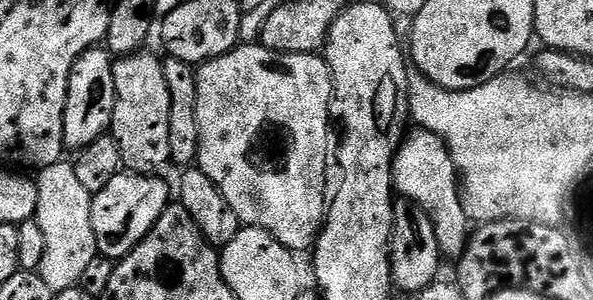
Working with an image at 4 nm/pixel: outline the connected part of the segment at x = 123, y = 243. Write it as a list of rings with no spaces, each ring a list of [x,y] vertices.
[[[120,172],[101,188],[91,200],[91,219],[93,220],[93,236],[97,236],[97,248],[102,257],[118,260],[149,236],[153,224],[161,220],[161,212],[173,198],[173,190],[166,186],[155,174],[138,172]]]

